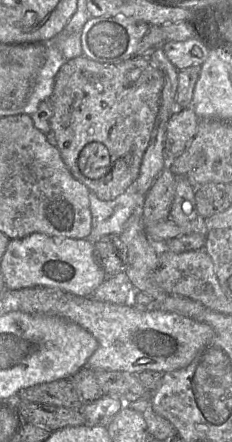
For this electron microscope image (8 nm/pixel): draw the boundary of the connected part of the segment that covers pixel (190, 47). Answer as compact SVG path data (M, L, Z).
M190 38L185 41L170 41L162 46L166 57L178 69L201 66L209 56L213 47L206 47L199 39Z

